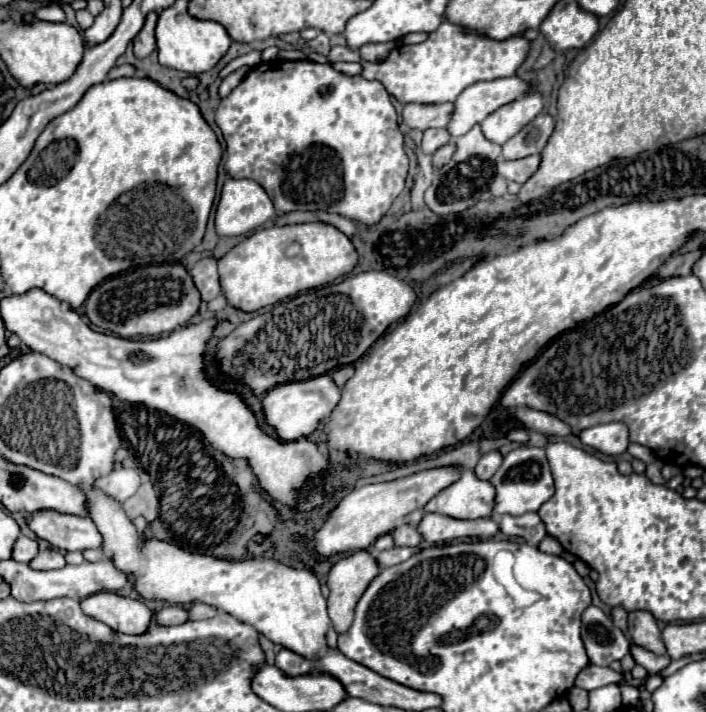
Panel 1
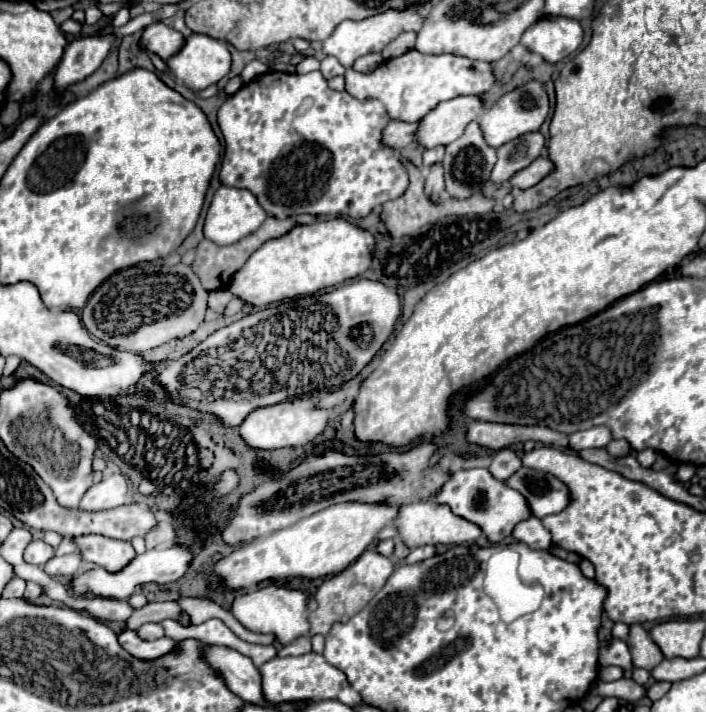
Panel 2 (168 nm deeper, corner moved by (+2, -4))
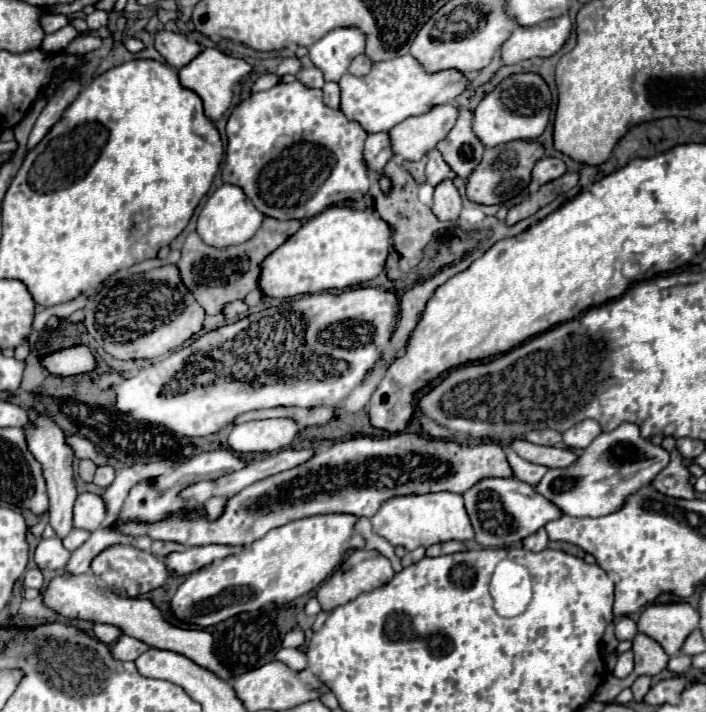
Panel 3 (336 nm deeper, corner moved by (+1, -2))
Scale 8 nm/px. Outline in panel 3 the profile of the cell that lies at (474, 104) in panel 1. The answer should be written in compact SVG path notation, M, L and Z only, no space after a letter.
M451 103L437 105L429 113L407 117L393 129L389 129L389 145L393 155L401 155L407 161L419 161L431 151L441 137L449 133L457 119L457 107Z

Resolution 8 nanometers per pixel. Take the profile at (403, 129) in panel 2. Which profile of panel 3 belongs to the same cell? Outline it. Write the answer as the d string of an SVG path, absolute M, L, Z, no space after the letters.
M387 133L367 135L363 145L363 157L369 171L377 175L385 167L385 163L393 157L393 153L389 153L389 135Z

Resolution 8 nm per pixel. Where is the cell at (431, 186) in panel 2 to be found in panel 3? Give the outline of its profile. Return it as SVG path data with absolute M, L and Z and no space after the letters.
M443 181L441 185L435 187L433 213L441 221L459 219L459 213L461 213L461 197L459 197L457 187L451 181Z

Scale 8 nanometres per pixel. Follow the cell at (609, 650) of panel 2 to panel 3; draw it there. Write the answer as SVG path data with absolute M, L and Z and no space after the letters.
M631 651L621 653L621 655L619 655L619 661L617 661L615 669L613 669L613 675L619 677L619 679L623 679L623 677L627 677L631 671L633 671L633 653L631 653Z

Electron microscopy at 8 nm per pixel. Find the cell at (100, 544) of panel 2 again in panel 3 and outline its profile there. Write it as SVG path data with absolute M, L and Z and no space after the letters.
M113 545L113 549L105 549L105 553L101 553L101 557L97 557L97 561L93 561L91 571L111 589L111 591L125 591L129 597L139 597L143 593L149 593L153 589L163 587L169 577L173 577L173 573L167 571L163 559L141 551L133 545Z

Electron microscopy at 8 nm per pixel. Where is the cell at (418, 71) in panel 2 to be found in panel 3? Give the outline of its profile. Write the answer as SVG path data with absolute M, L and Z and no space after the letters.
M411 55L395 57L391 61L373 63L371 71L363 77L353 77L345 73L339 81L341 89L341 111L349 121L359 123L367 133L389 131L393 125L407 117L423 115L435 105L453 101L459 93L467 89L467 79L461 73L425 73Z

